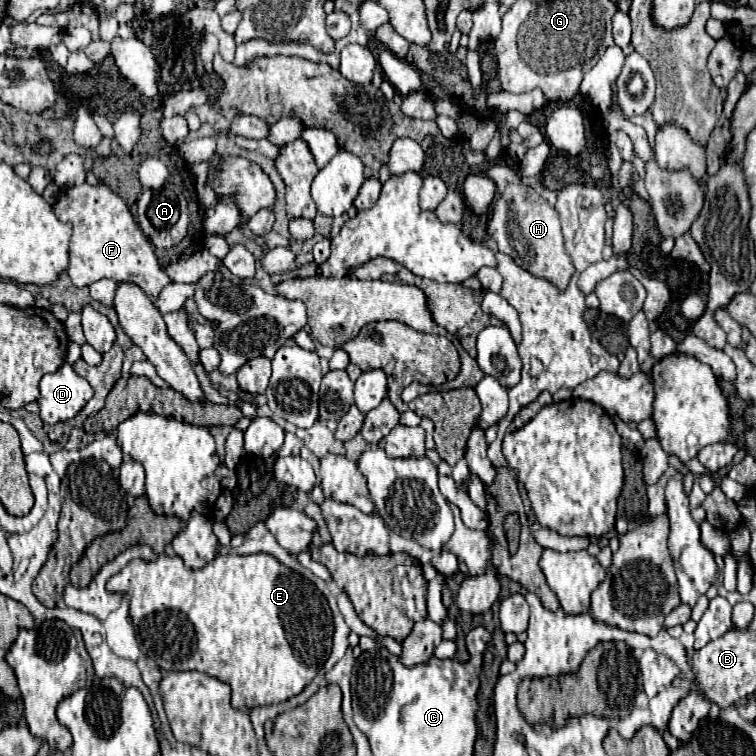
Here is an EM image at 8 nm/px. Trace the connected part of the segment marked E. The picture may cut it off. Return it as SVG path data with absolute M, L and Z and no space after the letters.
M253 553L253 555L217 555L207 567L199 569L199 571L191 571L183 565L181 557L159 557L157 561L141 561L135 559L131 561L121 573L117 573L115 577L109 579L107 589L109 591L123 591L131 597L131 605L129 605L129 615L133 619L133 627L135 627L135 635L141 647L141 653L147 655L149 659L155 659L157 665L165 671L187 671L187 669L195 669L201 673L207 673L223 683L231 685L231 705L235 709L253 709L259 705L273 705L273 703L281 703L287 701L295 695L299 695L311 681L313 677L319 673L319 669L323 667L323 663L327 661L329 653L331 653L331 643L313 643L311 639L333 639L333 619L331 619L331 609L327 599L317 591L317 587L301 577L299 573L295 573L293 569L281 565L273 555L267 553Z

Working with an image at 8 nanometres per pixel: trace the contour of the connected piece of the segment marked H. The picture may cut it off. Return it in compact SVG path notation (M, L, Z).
M509 183L493 207L493 215L487 233L495 239L497 249L515 259L517 265L525 267L533 275L551 279L559 289L567 287L575 271L571 259L563 247L559 213L531 187Z

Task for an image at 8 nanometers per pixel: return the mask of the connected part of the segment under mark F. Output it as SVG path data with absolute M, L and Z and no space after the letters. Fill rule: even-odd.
M83 183L61 191L57 203L53 205L53 211L59 221L71 223L73 227L67 273L77 287L85 287L107 277L117 283L135 283L149 297L157 299L161 289L171 283L153 253L153 245L135 223L125 201L103 183L99 183L97 187Z

